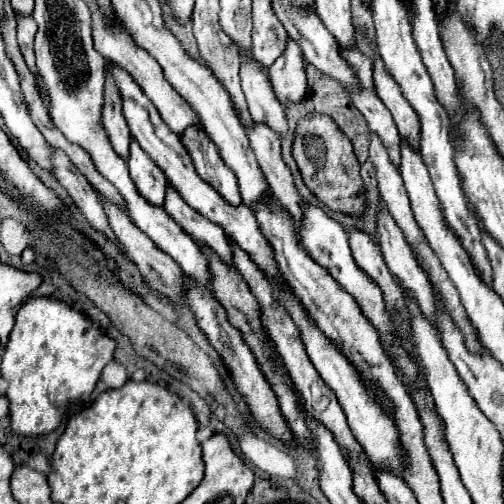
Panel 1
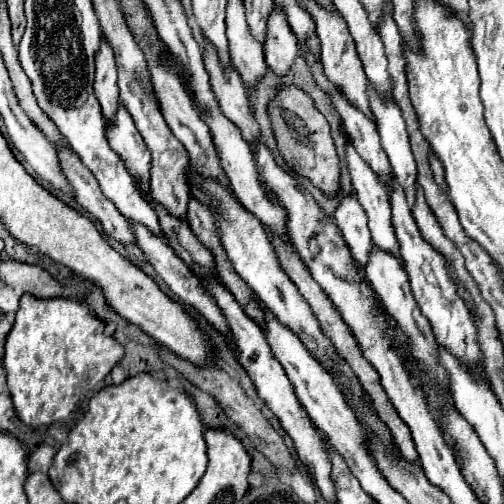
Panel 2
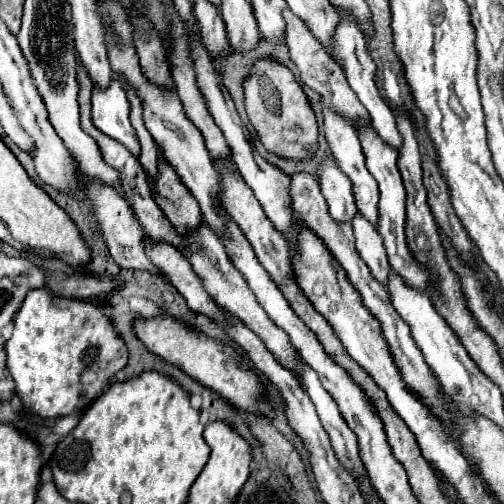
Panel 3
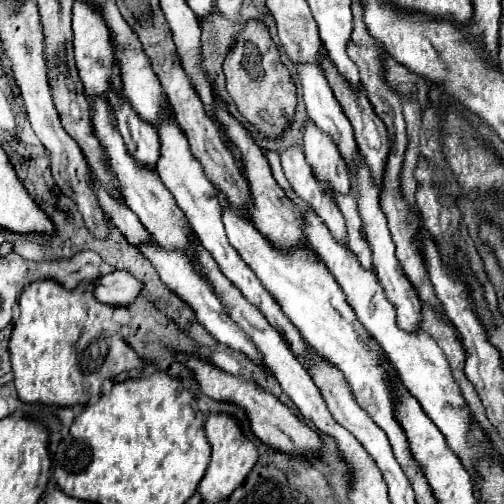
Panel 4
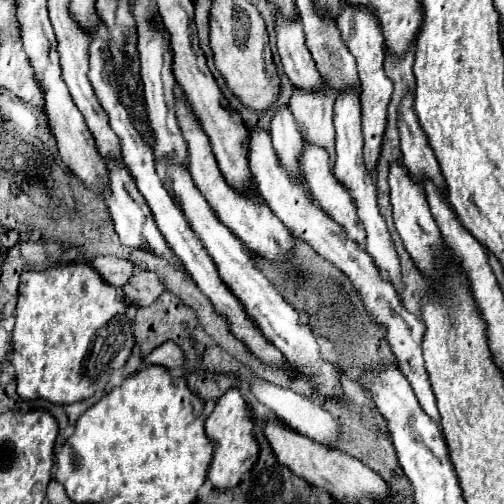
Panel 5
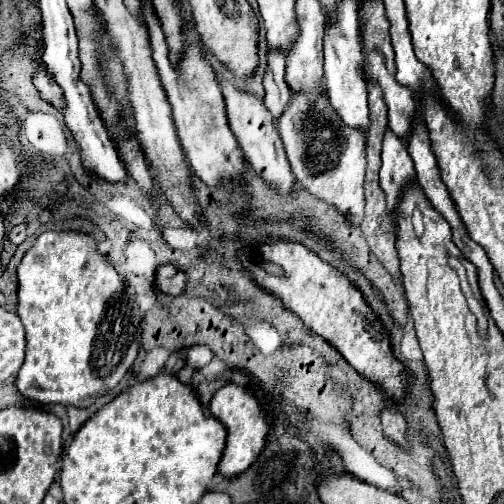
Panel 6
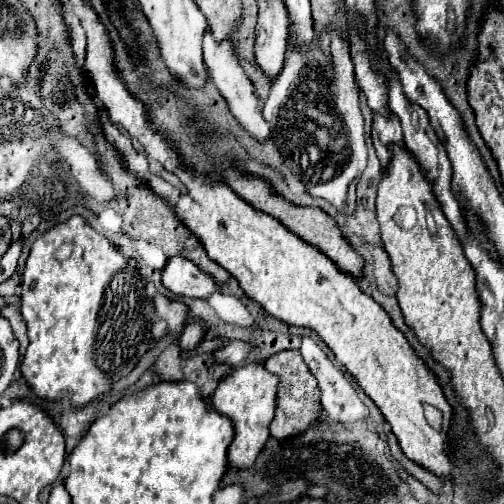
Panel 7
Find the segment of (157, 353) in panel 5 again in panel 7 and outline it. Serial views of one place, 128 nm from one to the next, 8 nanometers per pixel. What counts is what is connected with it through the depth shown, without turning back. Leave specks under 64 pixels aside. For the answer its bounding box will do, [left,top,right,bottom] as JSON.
[212,340,256,368]

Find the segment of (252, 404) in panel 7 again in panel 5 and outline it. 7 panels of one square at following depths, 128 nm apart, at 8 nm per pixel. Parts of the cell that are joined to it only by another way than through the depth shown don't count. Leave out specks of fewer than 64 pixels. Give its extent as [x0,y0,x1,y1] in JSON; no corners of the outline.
[206,388,260,490]

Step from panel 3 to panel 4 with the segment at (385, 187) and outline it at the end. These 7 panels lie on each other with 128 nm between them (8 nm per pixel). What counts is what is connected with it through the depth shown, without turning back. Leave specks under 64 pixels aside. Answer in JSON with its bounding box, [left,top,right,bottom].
[320,46,388,186]

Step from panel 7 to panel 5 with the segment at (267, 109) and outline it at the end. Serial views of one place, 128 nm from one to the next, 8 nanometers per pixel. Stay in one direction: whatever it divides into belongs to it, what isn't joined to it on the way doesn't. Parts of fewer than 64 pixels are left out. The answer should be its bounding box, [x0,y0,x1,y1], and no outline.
[298,140,364,244]

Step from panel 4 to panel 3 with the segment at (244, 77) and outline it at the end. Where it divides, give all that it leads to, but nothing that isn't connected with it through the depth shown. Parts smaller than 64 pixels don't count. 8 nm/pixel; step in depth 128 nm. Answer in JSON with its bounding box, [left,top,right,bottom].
[242,58,318,160]

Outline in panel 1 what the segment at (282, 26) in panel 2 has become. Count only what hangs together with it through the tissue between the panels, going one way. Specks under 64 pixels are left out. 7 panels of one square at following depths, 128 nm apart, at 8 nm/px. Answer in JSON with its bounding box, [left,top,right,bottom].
[268,40,308,104]

